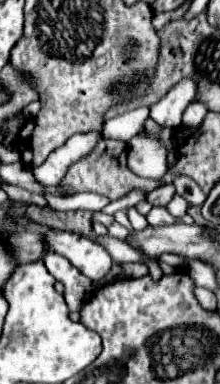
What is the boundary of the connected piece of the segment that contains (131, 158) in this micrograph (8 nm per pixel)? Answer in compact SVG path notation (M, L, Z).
M152 134L134 136L128 144L128 168L140 178L162 180L168 172L166 146Z

